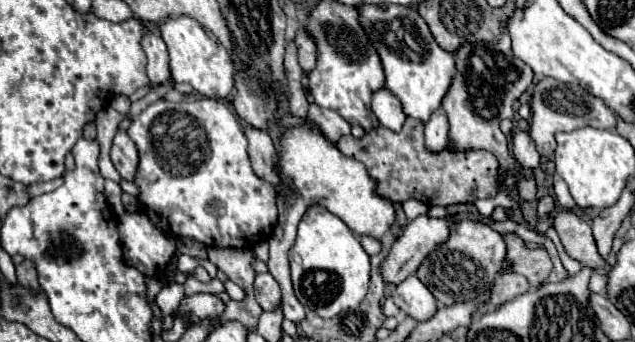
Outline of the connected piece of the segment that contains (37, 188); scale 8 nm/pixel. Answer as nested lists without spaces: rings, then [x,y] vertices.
[[[55,179],[55,181],[49,181],[49,183],[33,183],[33,185],[29,185],[29,187],[25,189],[25,193],[27,193],[29,197],[41,195],[41,193],[47,193],[47,191],[57,189],[57,187],[61,185],[61,181],[63,181],[63,179]]]

